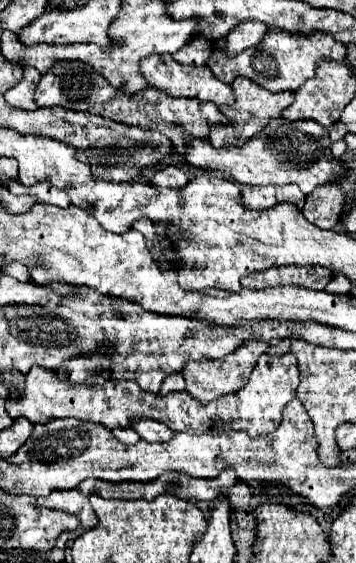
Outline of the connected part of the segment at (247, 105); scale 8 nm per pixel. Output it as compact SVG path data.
M237 77L233 83L233 93L235 93L235 103L233 105L223 105L221 113L229 119L227 125L211 125L209 127L209 141L214 147L222 147L223 145L243 145L247 139L251 139L257 131L261 131L269 119L279 117L281 111L285 107L289 107L293 103L293 93L289 91L281 91L281 93L269 93L267 89L259 87L257 83L245 79L245 77Z

